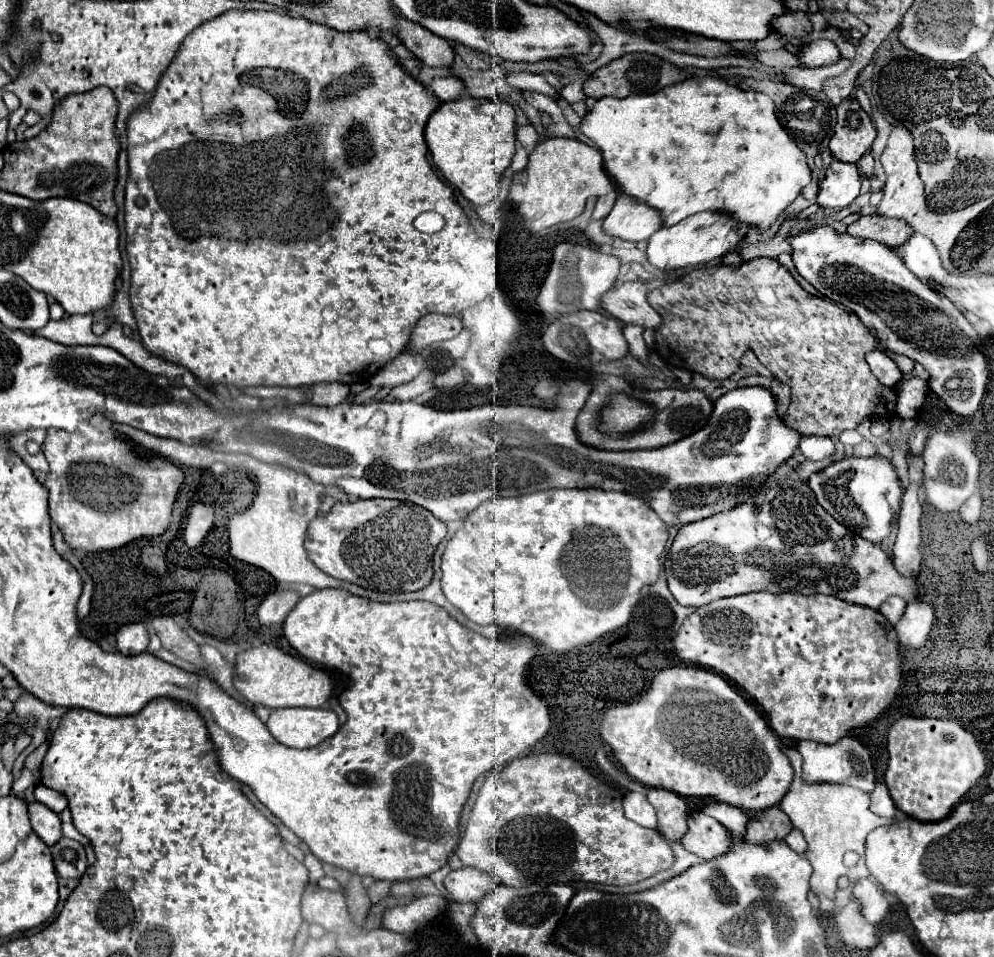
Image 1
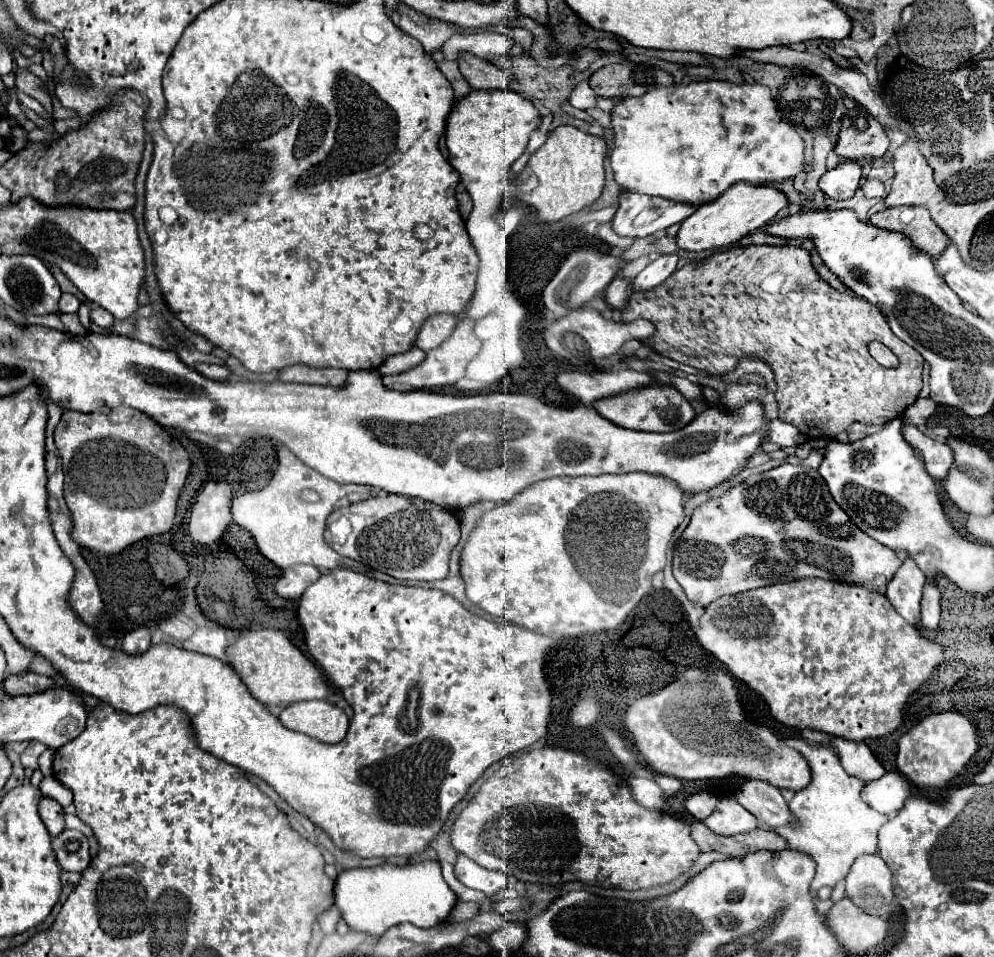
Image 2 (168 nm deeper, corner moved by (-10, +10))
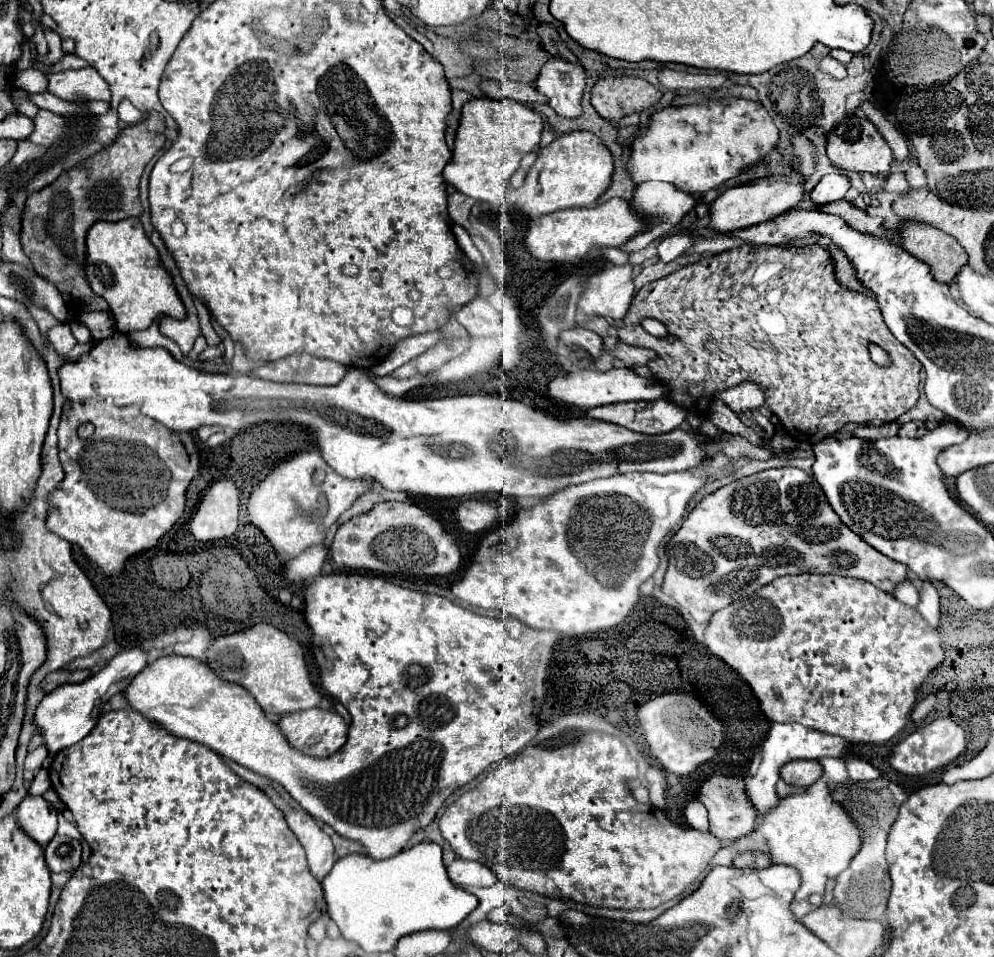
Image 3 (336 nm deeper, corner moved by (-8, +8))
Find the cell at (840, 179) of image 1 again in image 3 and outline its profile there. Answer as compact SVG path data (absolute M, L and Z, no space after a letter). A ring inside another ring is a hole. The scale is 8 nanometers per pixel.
M830 173L830 175L824 175L820 179L820 183L812 189L810 201L816 207L822 207L822 205L828 205L832 201L844 199L848 189L850 189L850 181L844 173Z

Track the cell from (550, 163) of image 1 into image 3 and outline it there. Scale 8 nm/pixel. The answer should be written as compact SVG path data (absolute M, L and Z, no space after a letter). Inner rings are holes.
M572 131L556 137L550 145L540 147L538 159L526 175L520 189L512 189L508 203L518 211L538 217L558 209L592 205L612 183L614 163L600 137L588 131Z

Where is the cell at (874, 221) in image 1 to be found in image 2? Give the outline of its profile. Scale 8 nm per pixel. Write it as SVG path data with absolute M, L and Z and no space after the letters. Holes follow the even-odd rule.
M890 207L870 215L868 223L904 233L916 249L928 255L940 253L940 249L950 243L946 233L932 221L926 207Z

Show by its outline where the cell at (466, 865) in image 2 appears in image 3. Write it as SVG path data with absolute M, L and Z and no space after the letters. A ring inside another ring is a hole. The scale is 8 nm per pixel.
M454 859L454 863L448 867L448 877L452 883L468 887L468 885L478 885L478 887L490 887L498 879L496 875L482 863L478 861L464 861L464 859Z

